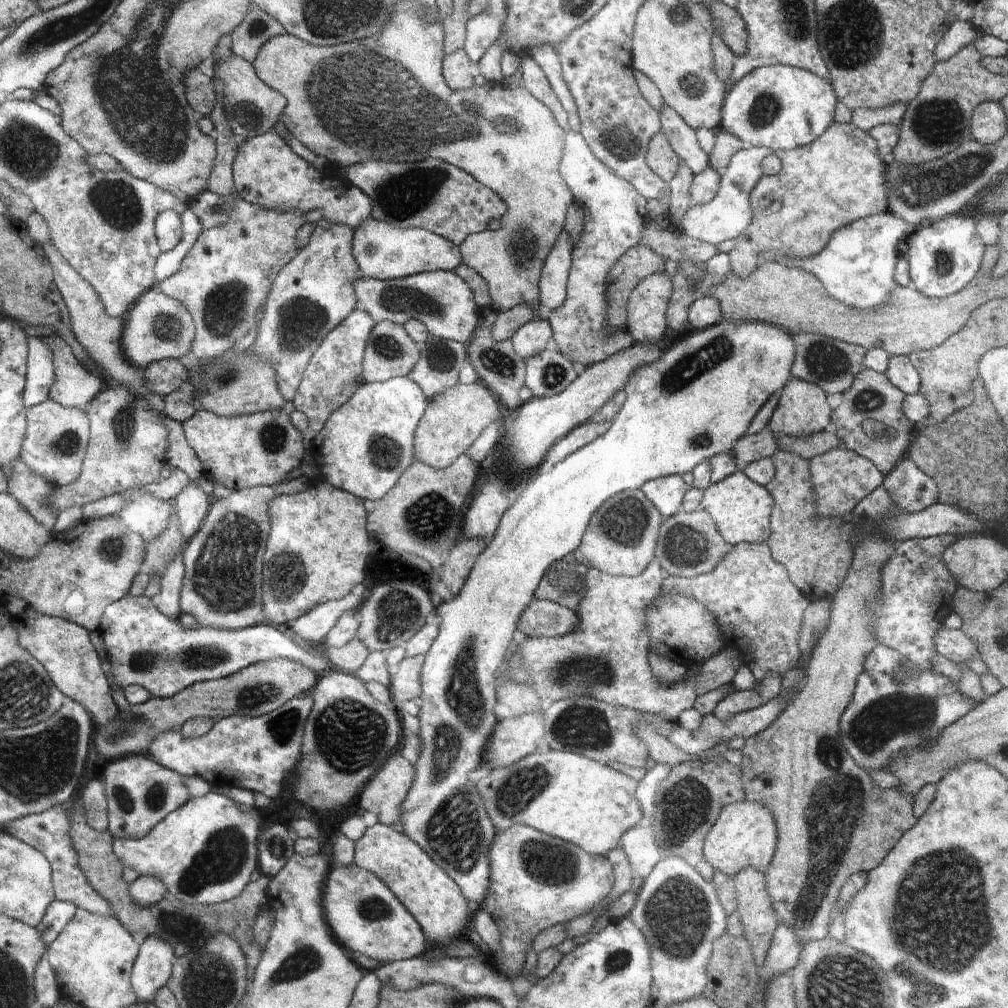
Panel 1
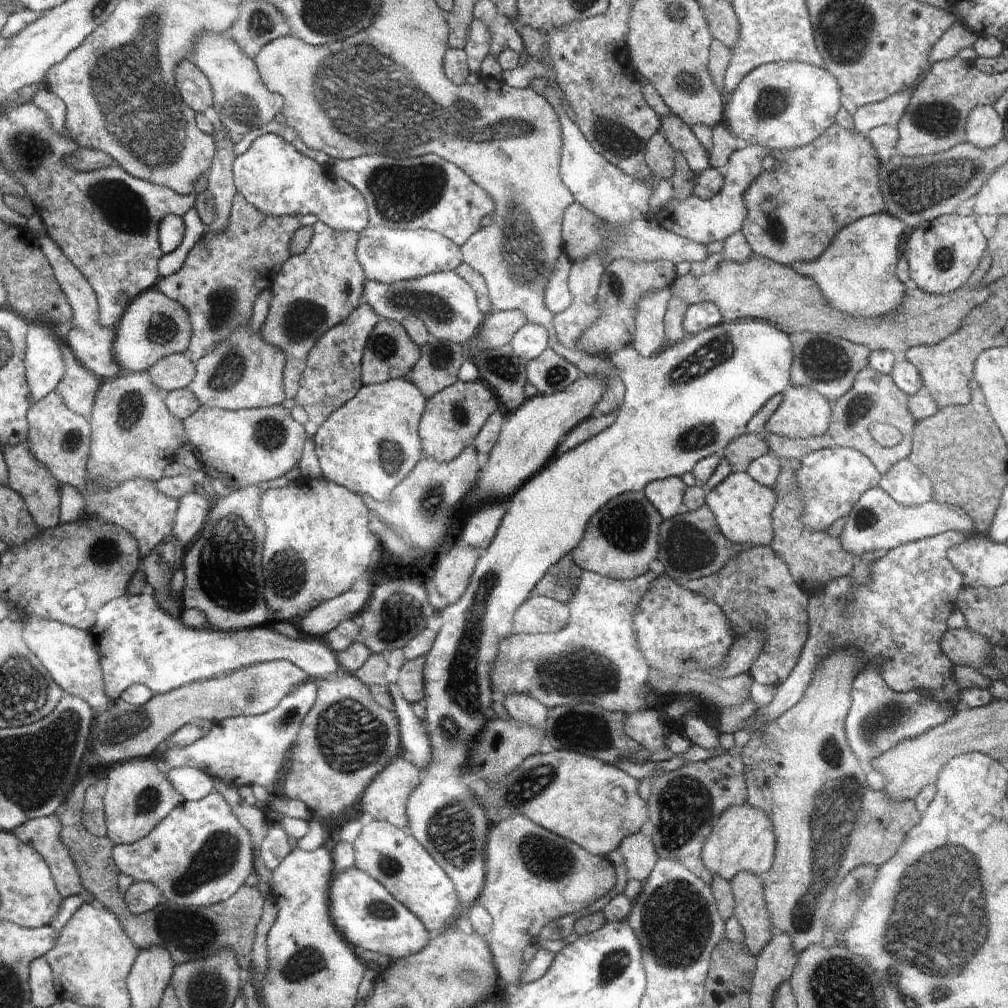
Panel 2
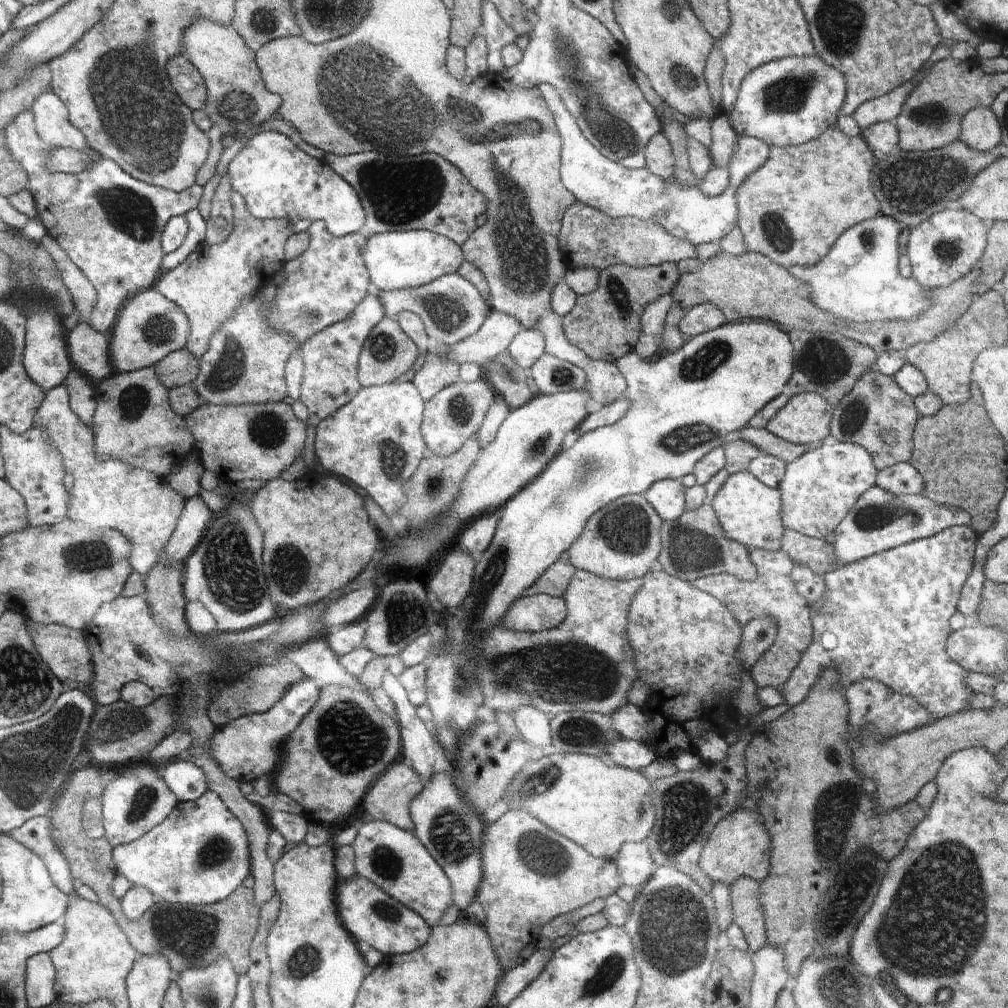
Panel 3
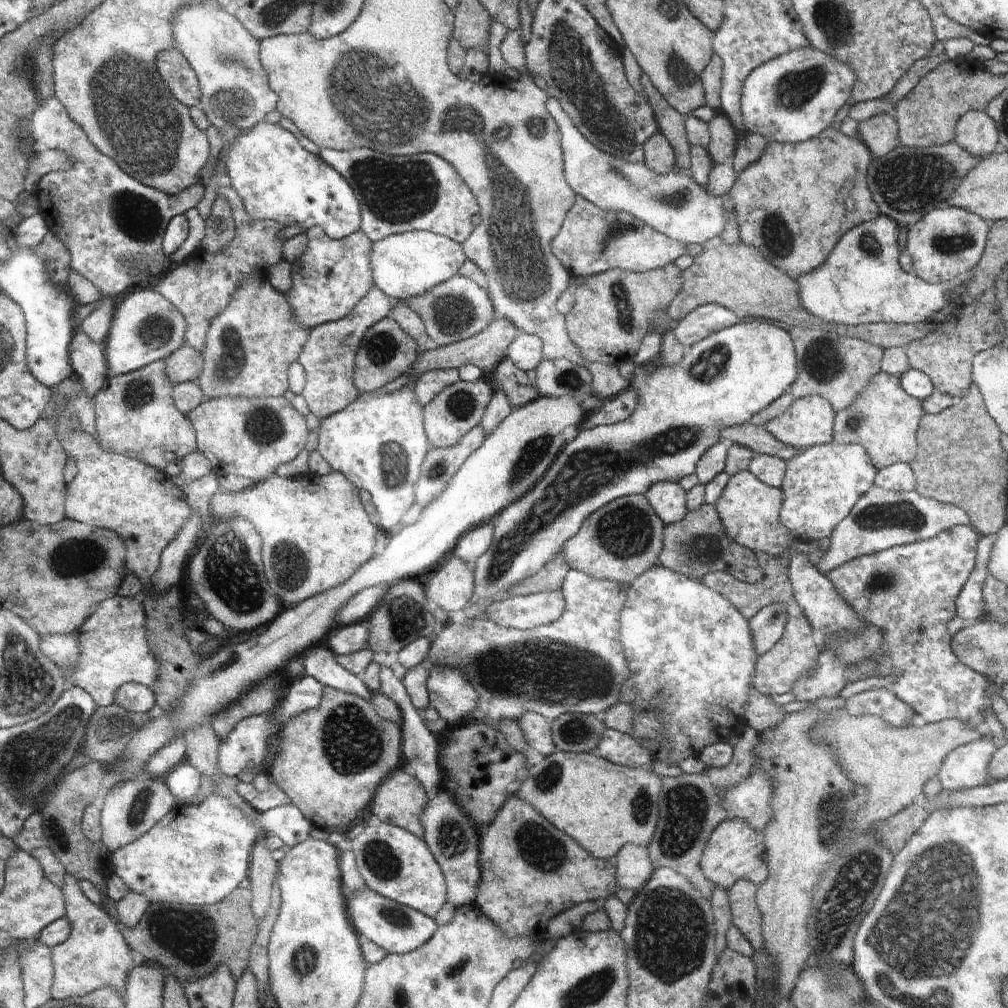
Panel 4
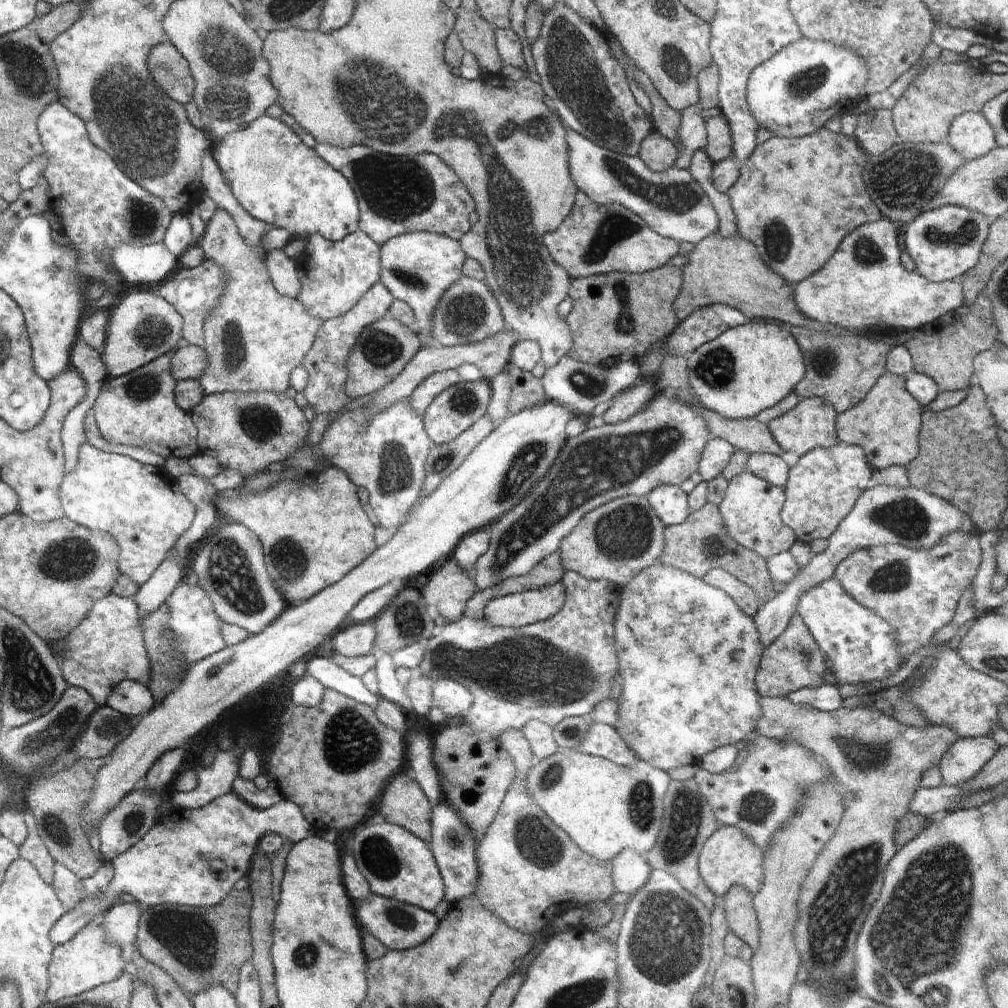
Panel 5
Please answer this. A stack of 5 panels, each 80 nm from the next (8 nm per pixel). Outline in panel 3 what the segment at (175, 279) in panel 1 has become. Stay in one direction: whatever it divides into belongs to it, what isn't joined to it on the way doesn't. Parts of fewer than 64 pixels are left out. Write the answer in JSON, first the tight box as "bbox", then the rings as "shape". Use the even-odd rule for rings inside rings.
{"bbox":[153,192,294,359],"shape":[[[230,192],[230,200],[233,206],[233,230],[232,234],[228,236],[228,240],[222,242],[222,244],[216,244],[216,246],[208,246],[204,242],[198,244],[196,250],[180,266],[176,266],[170,272],[161,273],[160,278],[156,280],[153,286],[167,300],[178,304],[178,307],[182,308],[182,311],[186,314],[190,324],[190,333],[188,334],[185,349],[198,359],[208,349],[210,336],[238,310],[242,298],[246,298],[250,294],[255,295],[259,290],[263,290],[267,284],[272,283],[276,272],[282,270],[287,262],[284,245],[289,237],[294,234],[291,224],[286,220],[264,220],[251,216],[242,196],[238,195],[238,192]]]}

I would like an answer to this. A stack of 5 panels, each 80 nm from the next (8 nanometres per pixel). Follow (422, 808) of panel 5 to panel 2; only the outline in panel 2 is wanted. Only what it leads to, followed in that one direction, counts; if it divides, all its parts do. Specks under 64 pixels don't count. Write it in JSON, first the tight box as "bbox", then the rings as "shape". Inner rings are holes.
{"bbox":[359,755,420,829],"shape":[[[400,755],[366,786],[359,798],[362,811],[369,813],[375,821],[385,821],[397,828],[406,829],[408,826],[406,804],[414,788],[418,788],[418,784],[420,784],[420,769]]]}

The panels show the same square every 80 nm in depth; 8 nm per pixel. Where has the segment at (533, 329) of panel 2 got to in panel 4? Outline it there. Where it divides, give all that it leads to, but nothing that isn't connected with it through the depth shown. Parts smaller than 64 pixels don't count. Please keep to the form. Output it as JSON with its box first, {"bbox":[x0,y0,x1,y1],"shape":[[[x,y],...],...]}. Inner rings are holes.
{"bbox":[506,332,544,371],"shape":[[[520,332],[514,342],[506,348],[506,358],[510,360],[516,368],[525,371],[534,370],[544,359],[543,344],[538,336],[532,336]]]}

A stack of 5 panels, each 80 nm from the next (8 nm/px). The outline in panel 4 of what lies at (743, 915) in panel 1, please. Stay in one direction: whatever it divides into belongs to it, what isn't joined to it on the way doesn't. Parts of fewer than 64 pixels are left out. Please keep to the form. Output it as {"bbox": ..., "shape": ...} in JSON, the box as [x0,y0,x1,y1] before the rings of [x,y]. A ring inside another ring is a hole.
{"bbox":[727,880,764,951],"shape":[[[738,880],[727,891],[731,925],[742,932],[742,936],[754,948],[754,951],[764,949],[762,940],[762,916],[756,904],[757,886],[746,880]]]}

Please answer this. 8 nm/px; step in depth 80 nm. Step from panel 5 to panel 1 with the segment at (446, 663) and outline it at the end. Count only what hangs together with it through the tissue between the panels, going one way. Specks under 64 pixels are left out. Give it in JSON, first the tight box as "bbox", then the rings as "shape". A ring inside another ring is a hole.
{"bbox":[506,563,743,720],"shape":[[[657,563],[650,564],[642,574],[634,577],[612,576],[604,574],[600,570],[590,568],[586,572],[583,581],[584,594],[580,604],[574,608],[578,616],[578,626],[574,632],[565,636],[545,637],[522,637],[519,643],[515,645],[515,651],[520,652],[524,664],[516,670],[508,670],[506,674],[520,682],[526,684],[532,680],[534,692],[546,703],[560,700],[568,700],[574,696],[590,696],[600,702],[606,702],[611,707],[622,706],[636,712],[648,714],[666,714],[672,720],[679,719],[679,715],[684,710],[693,709],[698,696],[717,690],[719,687],[731,685],[738,666],[743,663],[740,652],[736,652],[730,647],[726,647],[720,653],[708,658],[702,663],[700,670],[694,675],[688,675],[686,680],[676,682],[676,684],[662,684],[657,678],[652,676],[649,661],[646,658],[646,651],[649,649],[648,632],[644,626],[645,610],[652,604],[654,596],[658,594],[662,580],[666,575]]]}

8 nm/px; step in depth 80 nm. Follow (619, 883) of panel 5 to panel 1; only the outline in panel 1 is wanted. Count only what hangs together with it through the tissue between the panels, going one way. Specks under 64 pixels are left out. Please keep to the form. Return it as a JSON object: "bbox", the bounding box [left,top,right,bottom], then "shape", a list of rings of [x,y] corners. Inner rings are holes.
{"bbox":[621,821,666,880],"shape":[[[647,821],[632,828],[621,837],[621,848],[635,876],[642,880],[648,878],[654,866],[666,856],[662,848],[656,844],[652,823]]]}

